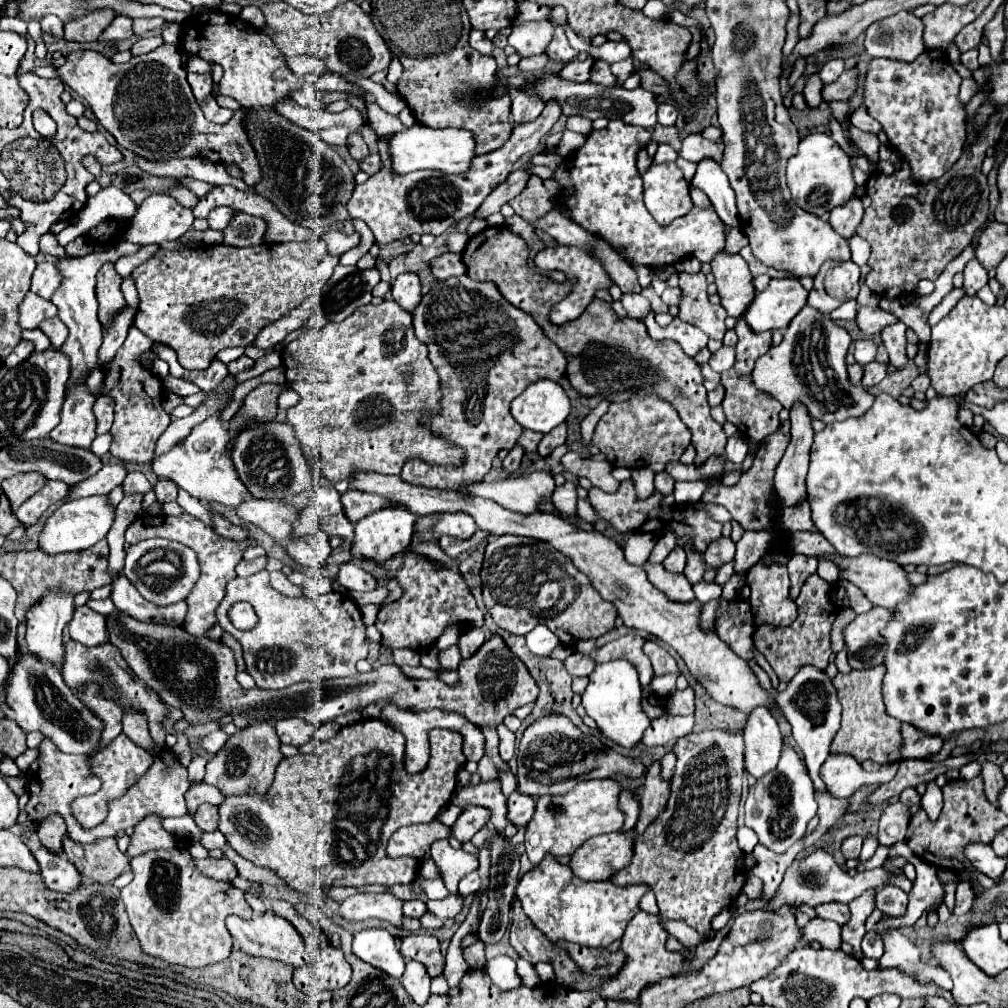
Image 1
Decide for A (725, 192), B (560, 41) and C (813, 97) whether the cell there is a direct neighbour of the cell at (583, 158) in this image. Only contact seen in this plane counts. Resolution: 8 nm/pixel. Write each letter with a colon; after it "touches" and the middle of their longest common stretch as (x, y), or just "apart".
A: touches (716, 213)
B: apart
C: apart

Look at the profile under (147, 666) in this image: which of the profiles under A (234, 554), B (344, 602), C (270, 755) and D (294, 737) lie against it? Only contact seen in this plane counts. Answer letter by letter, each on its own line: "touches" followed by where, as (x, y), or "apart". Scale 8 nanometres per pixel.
A: touches (192, 633)
B: touches (305, 680)
C: touches (262, 721)
D: touches (297, 717)

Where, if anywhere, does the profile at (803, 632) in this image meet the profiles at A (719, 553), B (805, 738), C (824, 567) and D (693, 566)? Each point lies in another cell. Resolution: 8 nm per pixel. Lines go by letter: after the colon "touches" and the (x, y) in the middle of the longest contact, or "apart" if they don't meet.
A: apart
B: touches (803, 666)
C: touches (823, 579)
D: apart

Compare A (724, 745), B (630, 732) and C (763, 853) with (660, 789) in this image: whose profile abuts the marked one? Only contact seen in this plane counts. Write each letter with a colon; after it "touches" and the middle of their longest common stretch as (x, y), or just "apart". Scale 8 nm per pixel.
A: touches (661, 812)
B: apart
C: apart

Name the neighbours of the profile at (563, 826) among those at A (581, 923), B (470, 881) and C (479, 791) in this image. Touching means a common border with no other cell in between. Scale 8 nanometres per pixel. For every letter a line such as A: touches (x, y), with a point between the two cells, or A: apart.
A: touches (543, 858)
B: apart
C: apart

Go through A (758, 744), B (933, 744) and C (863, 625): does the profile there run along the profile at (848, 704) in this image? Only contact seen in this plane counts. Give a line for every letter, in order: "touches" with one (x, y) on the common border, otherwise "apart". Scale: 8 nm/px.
A: apart
B: touches (901, 741)
C: touches (868, 667)

